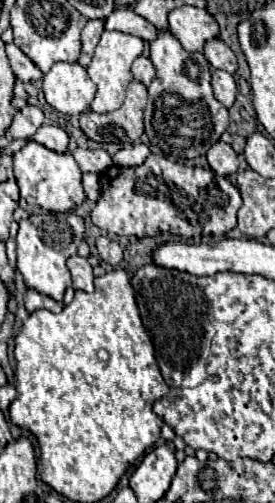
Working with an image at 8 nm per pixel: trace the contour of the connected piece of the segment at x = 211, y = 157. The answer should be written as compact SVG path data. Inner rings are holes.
M218 141L216 145L212 145L208 149L208 153L206 153L206 159L208 159L208 163L210 163L210 167L212 167L212 171L216 175L224 175L226 177L226 175L236 173L236 169L238 169L236 153L224 141Z

